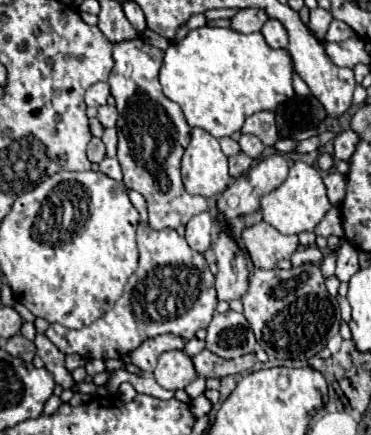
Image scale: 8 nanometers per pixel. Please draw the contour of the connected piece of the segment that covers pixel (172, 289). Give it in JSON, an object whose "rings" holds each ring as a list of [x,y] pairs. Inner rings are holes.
{"rings":[[[148,224],[138,226],[138,250],[140,264],[130,276],[120,300],[94,324],[70,330],[62,324],[50,324],[44,332],[54,346],[64,354],[80,354],[84,360],[90,358],[126,358],[146,338],[160,334],[176,334],[192,340],[196,330],[206,328],[216,308],[214,276],[204,256],[192,250],[186,238],[178,236],[176,230],[152,230]]]}

